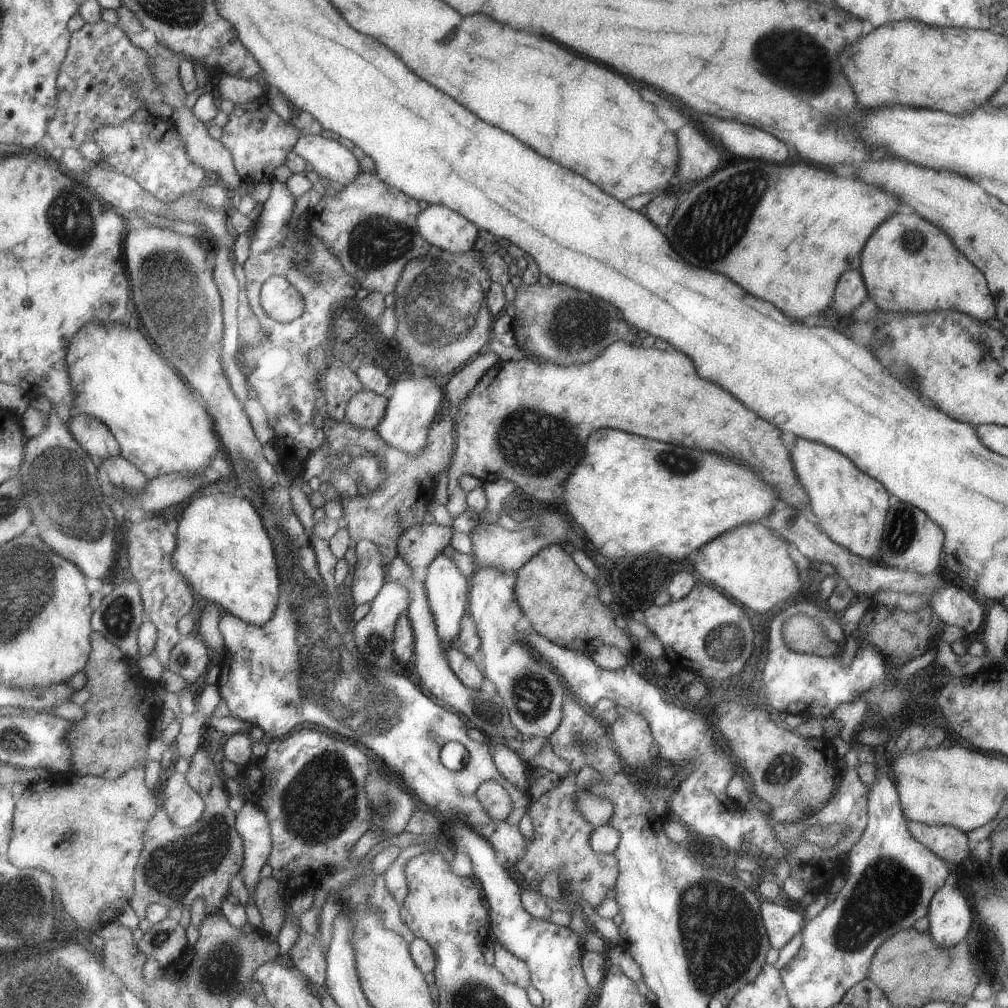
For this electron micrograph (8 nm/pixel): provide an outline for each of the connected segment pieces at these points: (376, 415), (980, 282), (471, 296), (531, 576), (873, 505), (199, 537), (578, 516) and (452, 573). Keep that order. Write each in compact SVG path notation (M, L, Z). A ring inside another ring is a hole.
M365 388L351 398L346 420L363 429L376 429L381 424L388 405L389 397Z
M914 210L888 217L872 233L861 252L859 268L869 295L883 311L960 310L982 322L994 318L996 306L981 270L957 249L939 227Z
M433 245L425 257L417 258L407 266L404 280L398 285L398 301L395 307L400 326L396 338L400 348L408 350L413 364L426 364L423 370L432 377L449 379L454 373L458 373L464 364L477 358L484 346L490 345L494 338L492 330L495 321L488 304L488 292L492 288L493 278L485 263L486 257L485 252L476 248L465 253L453 253Z
M554 543L543 548L524 568L519 572L519 583L517 584L517 595L526 613L527 625L538 633L542 633L550 640L559 645L576 649L591 655L599 646L610 645L619 648L626 654L632 648L632 636L620 624L616 618L624 610L618 610L618 604L604 605L599 598L599 586L576 564L572 554L561 546Z
M796 437L790 454L795 473L809 494L809 514L817 520L821 529L852 554L869 561L879 560L880 541L891 495L888 490L844 454L820 442Z
M210 491L188 505L179 523L179 547L174 562L185 574L198 597L219 604L226 613L235 613L246 622L264 626L277 613L281 599L281 570L272 535L264 524L264 517L249 498Z
M596 430L586 446L586 458L576 465L563 484L567 509L576 524L587 533L587 540L608 558L658 552L682 561L690 552L700 550L716 535L747 522L760 521L772 512L778 500L771 486L762 482L748 467L720 458L716 454L676 448L620 430Z
M442 556L433 562L428 569L426 586L429 592L435 623L445 646L458 646L458 638L462 634L464 617L471 606L470 584L468 577L457 567L456 562L448 556Z

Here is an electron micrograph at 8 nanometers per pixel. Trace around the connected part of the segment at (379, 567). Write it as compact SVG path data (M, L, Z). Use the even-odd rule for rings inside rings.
M369 540L359 542L354 584L348 591L356 605L372 604L388 582L388 567L382 564L384 556L379 545Z

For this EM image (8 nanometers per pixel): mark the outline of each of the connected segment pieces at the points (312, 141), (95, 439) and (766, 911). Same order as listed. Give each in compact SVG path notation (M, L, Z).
M304 133L293 150L313 165L326 182L334 181L347 187L364 174L358 156L336 140Z
M76 412L68 424L92 456L99 460L123 456L120 441L103 420Z
M765 901L760 914L771 946L779 951L802 928L803 915L780 904Z

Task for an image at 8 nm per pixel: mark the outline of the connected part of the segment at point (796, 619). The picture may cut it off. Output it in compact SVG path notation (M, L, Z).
M804 613L792 615L784 621L782 634L790 649L799 653L814 653L819 657L834 657L840 647L834 641L826 640L817 631L815 620Z

